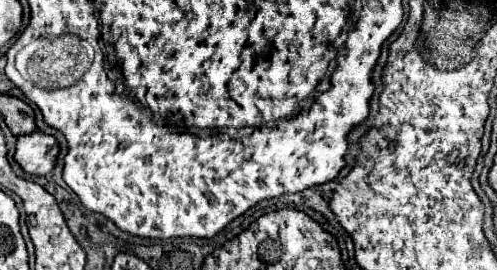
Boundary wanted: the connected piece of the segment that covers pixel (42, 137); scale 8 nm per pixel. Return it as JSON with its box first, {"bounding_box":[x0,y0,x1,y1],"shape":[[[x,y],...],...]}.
{"bounding_box":[16,131,58,175],"shape":[[[42,131],[20,135],[16,139],[16,163],[26,173],[50,175],[58,157],[58,141]]]}

